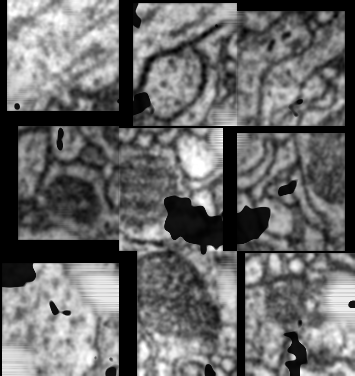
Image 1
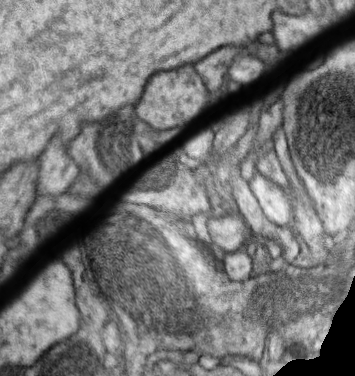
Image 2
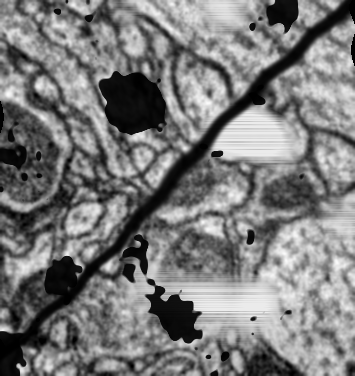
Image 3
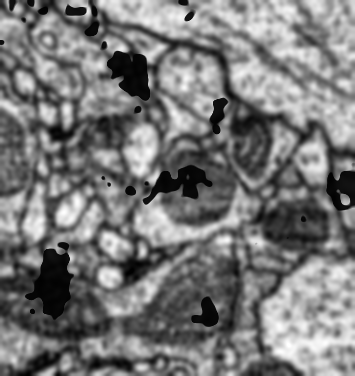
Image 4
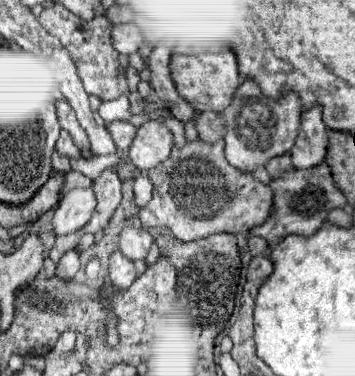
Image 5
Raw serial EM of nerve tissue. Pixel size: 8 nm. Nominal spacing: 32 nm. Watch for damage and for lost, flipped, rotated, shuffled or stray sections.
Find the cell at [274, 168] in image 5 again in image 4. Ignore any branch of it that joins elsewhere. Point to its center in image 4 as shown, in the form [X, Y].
[288, 177]

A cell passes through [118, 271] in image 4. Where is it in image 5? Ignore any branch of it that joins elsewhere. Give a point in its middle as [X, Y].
[121, 274]

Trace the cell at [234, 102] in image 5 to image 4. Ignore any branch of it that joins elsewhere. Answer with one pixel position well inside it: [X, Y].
[257, 148]

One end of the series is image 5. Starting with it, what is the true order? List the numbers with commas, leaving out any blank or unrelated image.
5, 3, 1, 2, 4

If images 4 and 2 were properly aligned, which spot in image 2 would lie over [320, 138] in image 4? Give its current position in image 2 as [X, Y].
[46, 153]

